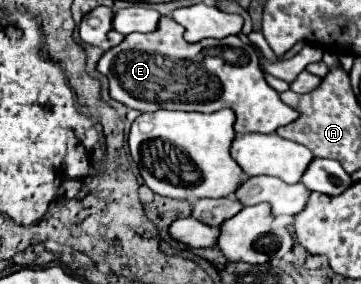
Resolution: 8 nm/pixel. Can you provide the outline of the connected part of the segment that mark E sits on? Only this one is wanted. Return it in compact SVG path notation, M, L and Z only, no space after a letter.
M162 18L156 32L150 34L128 34L122 44L110 48L98 62L98 70L108 76L110 96L130 108L140 112L156 110L194 110L194 112L216 112L220 108L232 108L236 112L234 130L238 134L258 132L272 134L280 126L294 122L300 112L286 106L278 92L270 88L260 72L260 62L252 46L244 46L238 36L228 36L224 40L202 40L198 44L188 44L184 40L184 28L170 18Z

